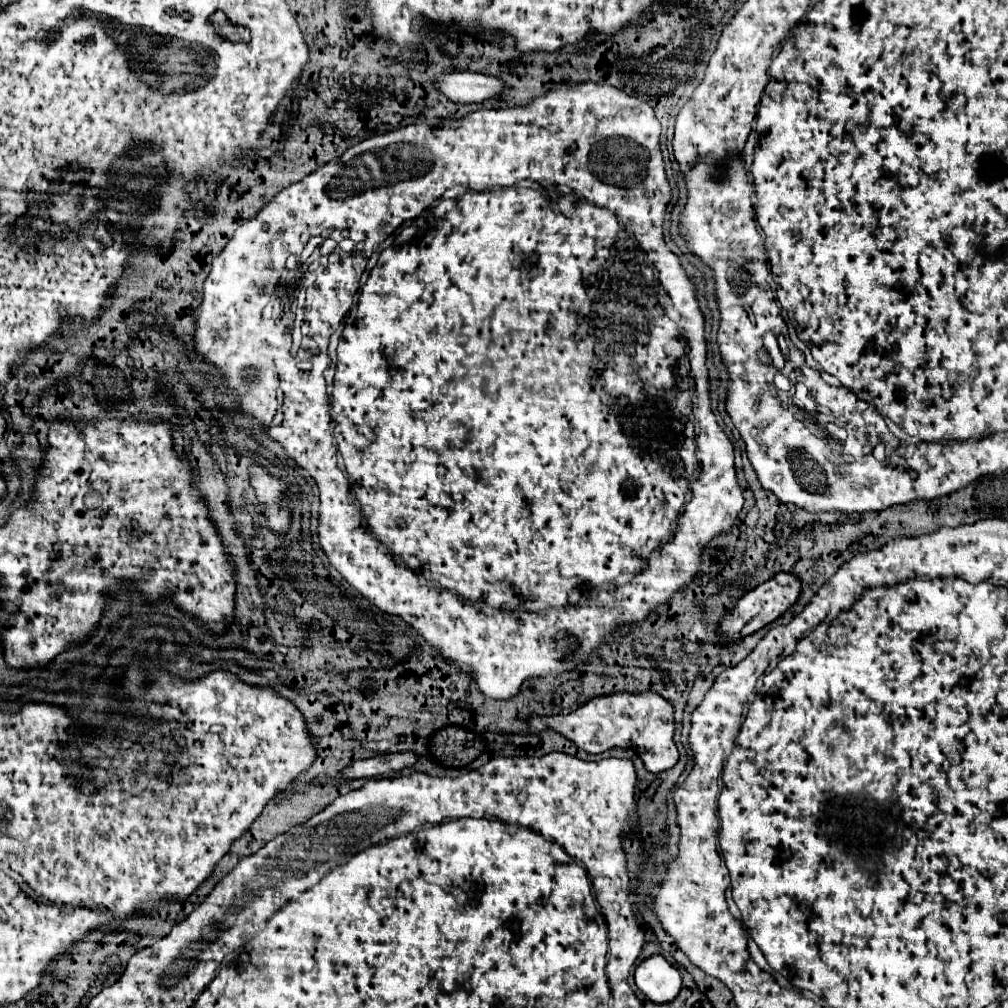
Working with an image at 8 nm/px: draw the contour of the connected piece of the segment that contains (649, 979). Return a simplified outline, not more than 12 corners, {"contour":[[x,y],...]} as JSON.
{"contour":[[662,955],[636,967],[636,987],[652,1003],[682,989],[678,969]]}

